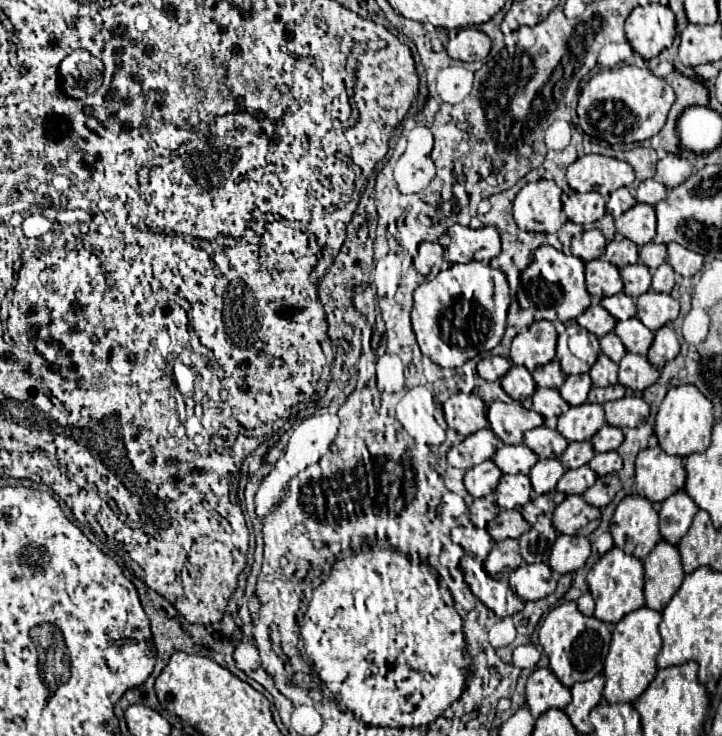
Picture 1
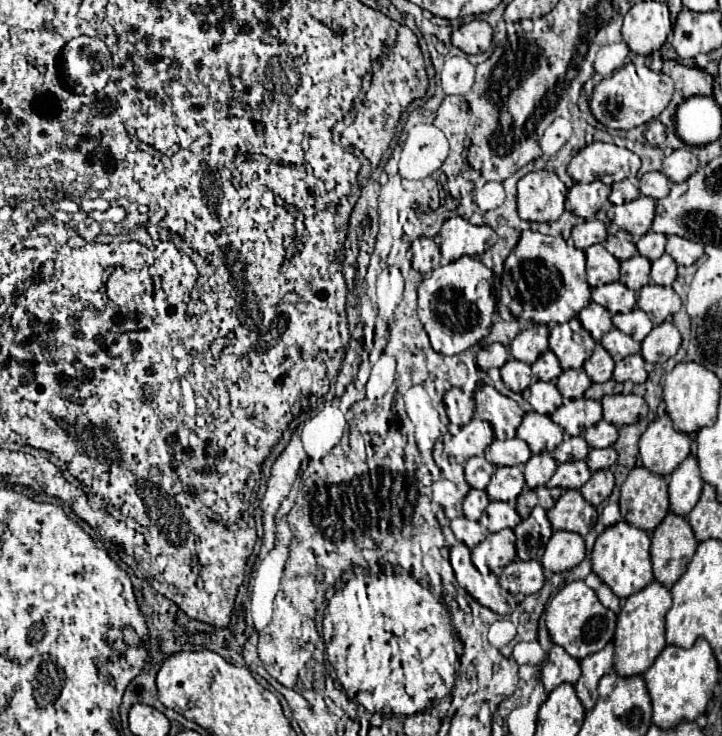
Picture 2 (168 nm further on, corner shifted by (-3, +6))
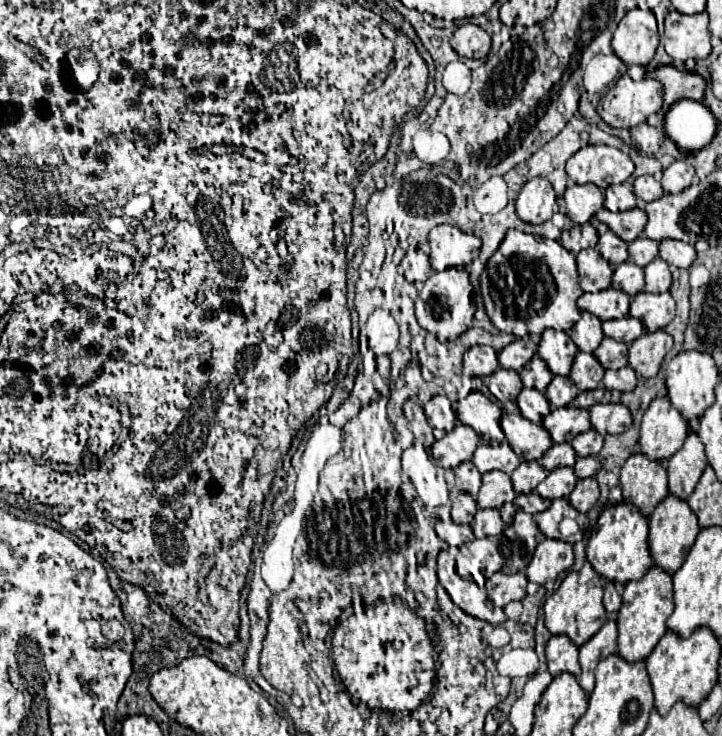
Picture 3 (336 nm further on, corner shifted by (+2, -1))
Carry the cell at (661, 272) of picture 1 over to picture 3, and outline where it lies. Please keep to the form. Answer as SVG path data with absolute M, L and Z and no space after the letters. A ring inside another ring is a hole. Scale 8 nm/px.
M659 257L645 267L645 285L649 293L665 293L671 287L671 271Z

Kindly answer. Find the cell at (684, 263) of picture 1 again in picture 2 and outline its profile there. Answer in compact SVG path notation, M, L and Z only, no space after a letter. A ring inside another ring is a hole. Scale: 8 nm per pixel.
M668 236L666 252L676 260L676 264L692 266L704 254L704 246L680 236Z

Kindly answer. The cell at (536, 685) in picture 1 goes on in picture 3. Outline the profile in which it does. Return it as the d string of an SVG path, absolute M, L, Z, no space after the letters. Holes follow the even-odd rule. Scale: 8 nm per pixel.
M553 635L545 647L547 653L547 665L551 675L559 675L563 671L573 673L575 677L581 675L581 667L579 667L579 647L573 645L573 641L569 641L569 637L565 635Z

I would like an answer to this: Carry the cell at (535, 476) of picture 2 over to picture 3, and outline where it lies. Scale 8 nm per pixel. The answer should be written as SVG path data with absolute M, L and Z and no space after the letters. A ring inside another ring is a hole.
M521 461L511 473L511 483L515 493L531 493L547 477L545 469L537 461Z

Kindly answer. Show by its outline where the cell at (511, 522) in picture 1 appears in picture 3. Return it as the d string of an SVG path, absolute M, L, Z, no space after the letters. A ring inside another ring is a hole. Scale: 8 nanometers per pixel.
M479 509L471 522L471 527L476 538L486 536L499 536L505 531L505 523L497 509Z

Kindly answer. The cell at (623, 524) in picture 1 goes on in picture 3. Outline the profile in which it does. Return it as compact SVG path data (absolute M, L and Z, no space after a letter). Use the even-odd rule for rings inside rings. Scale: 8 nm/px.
M633 453L621 469L621 489L623 501L637 505L641 513L649 517L655 505L669 493L663 461L653 461L643 453Z

